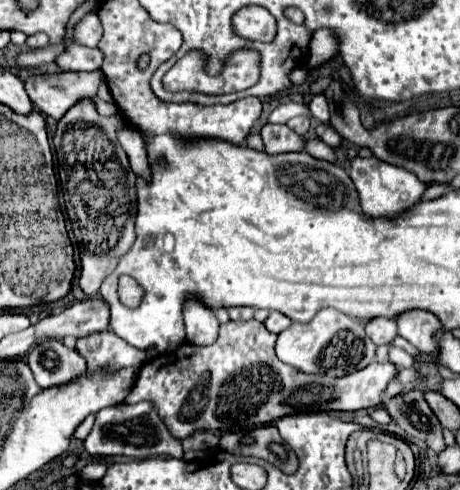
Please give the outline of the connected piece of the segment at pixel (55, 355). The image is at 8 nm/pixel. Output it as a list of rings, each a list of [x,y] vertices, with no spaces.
[[[42,341],[28,353],[28,365],[42,389],[62,387],[86,373],[86,361],[62,341]]]

